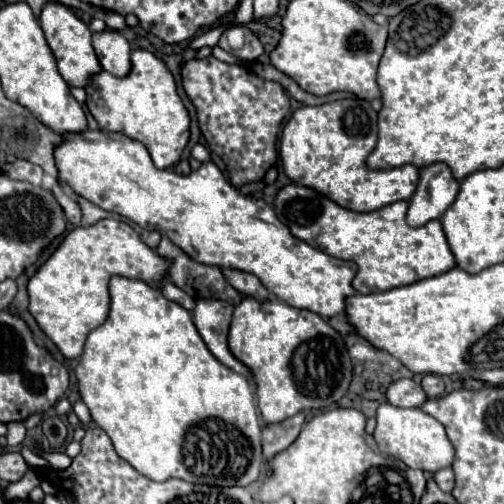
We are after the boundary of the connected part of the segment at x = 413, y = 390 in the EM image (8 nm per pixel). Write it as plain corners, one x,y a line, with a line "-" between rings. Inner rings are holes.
400,379
394,381
388,391
386,391
388,403
396,405
396,407
420,407
422,403
428,401
428,395
424,393
424,389
414,383
412,379

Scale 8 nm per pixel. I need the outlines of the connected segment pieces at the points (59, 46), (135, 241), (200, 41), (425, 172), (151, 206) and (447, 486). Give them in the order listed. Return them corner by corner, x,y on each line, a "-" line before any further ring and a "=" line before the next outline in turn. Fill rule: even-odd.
50,1
44,9
42,9
42,15
40,15
40,25
42,25
42,31
48,39
48,45
58,61
58,69
60,69
60,75
72,85
72,87
86,87
90,83
90,77
100,73
102,67
100,67
100,61
94,53
94,47
92,47
92,31
88,29
86,23
82,23
66,5
62,3
56,3
56,1
=
102,219
90,227
76,227
28,281
30,313
42,331
62,351
62,355
76,359
84,351
88,333
102,325
110,313
108,281
114,275
120,275
128,279
140,279
154,289
162,289
162,281
168,277
170,265
170,259
148,247
124,221
=
218,25
216,29
210,29
210,31
204,31
204,33
200,33
192,43
190,43
190,47
192,49
200,49
200,47
214,47
214,45
218,45
218,39
220,39
220,35
226,31
228,27
226,25
=
432,163
420,169
420,183
410,199
406,223
420,227
432,219
440,219
454,203
460,183
454,179
446,163
=
90,129
78,135
64,135
64,145
56,147
54,157
60,171
60,181
70,185
78,195
86,197
106,211
118,213
132,223
138,223
144,229
160,231
198,263
254,273
272,295
292,307
308,309
322,315
324,319
330,319
334,315
342,315
346,311
346,297
356,293
356,289
352,287
352,279
358,271
354,261
336,259
324,251
310,247
306,241
296,239
290,229
276,217
272,205
268,205
264,199
258,201
250,195
244,197
230,185
216,163
204,163
200,169
182,177
170,169
156,169
142,143
120,133
110,135
106,131
=
450,467
446,469
440,469
438,473
434,473
434,481
438,483
438,487
442,491
452,491
454,489
454,473

